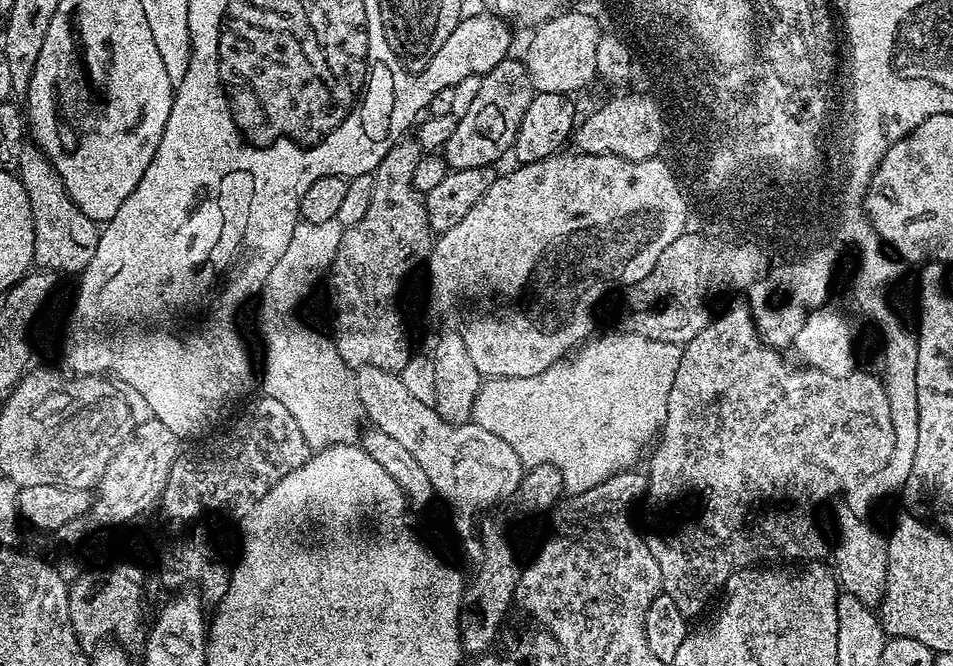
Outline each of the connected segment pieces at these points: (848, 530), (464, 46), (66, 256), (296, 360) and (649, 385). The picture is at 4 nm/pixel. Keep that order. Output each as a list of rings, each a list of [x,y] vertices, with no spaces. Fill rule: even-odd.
[[[840,504],[836,508],[836,564],[834,571],[839,587],[854,594],[860,602],[875,609],[884,598],[888,581],[888,541],[885,533],[879,532],[868,517],[864,504]]]
[[[481,13],[472,16],[465,15],[458,26],[454,28],[453,33],[446,38],[446,42],[442,44],[438,53],[434,54],[434,58],[422,69],[409,70],[405,68],[400,57],[388,44],[387,38],[382,38],[378,42],[378,46],[372,48],[374,49],[372,68],[364,68],[364,104],[356,104],[356,106],[364,106],[364,112],[380,112],[380,136],[403,137],[409,131],[407,128],[412,123],[415,125],[421,119],[420,111],[423,108],[425,111],[431,105],[434,94],[438,94],[438,90],[454,88],[467,75],[483,77],[491,68],[498,66],[498,62],[506,59],[509,55],[508,47],[512,44],[512,36],[508,33],[509,21],[501,19],[496,13]]]
[[[25,143],[16,171],[23,188],[30,198],[31,216],[34,222],[35,265],[42,270],[57,274],[79,275],[84,272],[98,246],[100,237],[97,221],[82,213],[70,198],[61,176],[35,143]]]
[[[336,219],[330,222],[297,223],[294,234],[288,238],[286,254],[274,262],[270,274],[266,274],[264,286],[258,293],[260,299],[260,332],[264,335],[264,388],[263,395],[278,398],[286,410],[290,410],[294,422],[298,422],[298,430],[306,438],[309,449],[328,448],[331,444],[356,444],[362,431],[362,413],[355,385],[355,371],[338,354],[335,344],[327,335],[324,336],[316,328],[311,328],[300,317],[300,307],[304,299],[312,292],[312,283],[323,277],[332,265],[334,254],[340,245],[344,228]]]
[[[617,335],[600,336],[588,345],[585,343],[577,347],[570,358],[555,360],[549,368],[533,376],[485,379],[476,391],[471,419],[502,438],[518,454],[524,466],[553,464],[561,472],[564,491],[568,494],[585,492],[611,476],[629,471],[639,458],[644,443],[652,440],[652,429],[658,427],[657,418],[663,411],[668,387],[673,385],[678,362],[675,355],[668,356],[670,348],[667,344],[648,337]]]

